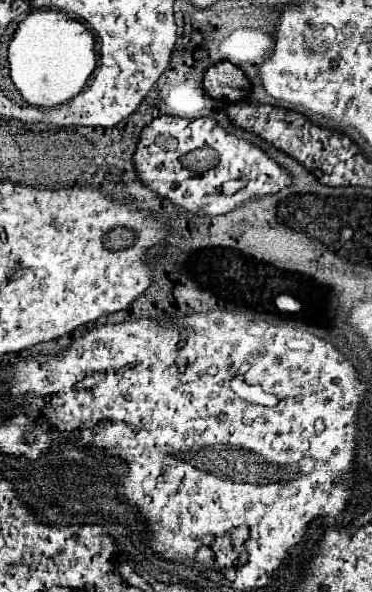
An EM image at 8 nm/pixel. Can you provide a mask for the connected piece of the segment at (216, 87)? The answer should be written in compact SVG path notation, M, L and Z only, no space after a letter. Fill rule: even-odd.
M221 61L207 69L203 87L207 95L229 103L243 101L245 97L249 97L249 91L251 91L251 83L245 77L245 73L229 61Z

